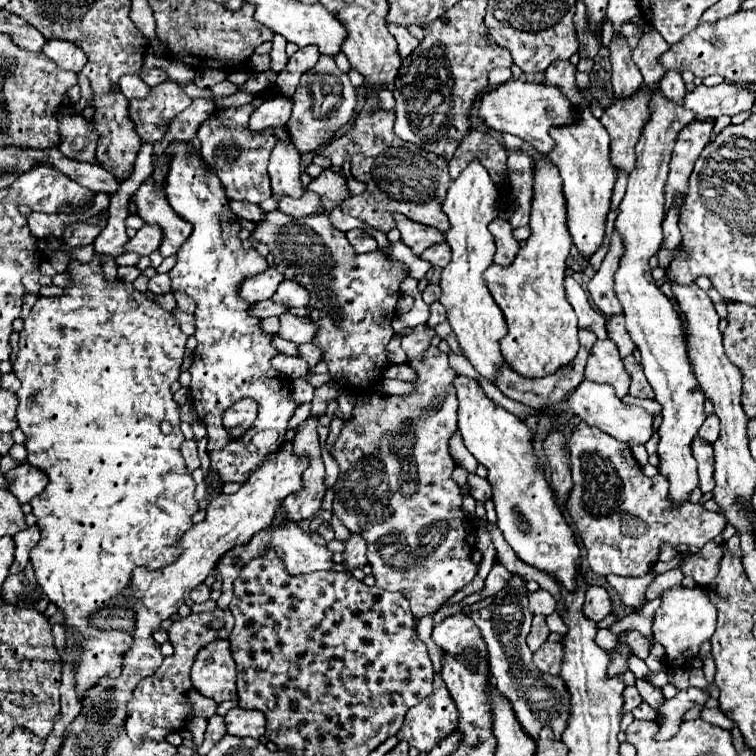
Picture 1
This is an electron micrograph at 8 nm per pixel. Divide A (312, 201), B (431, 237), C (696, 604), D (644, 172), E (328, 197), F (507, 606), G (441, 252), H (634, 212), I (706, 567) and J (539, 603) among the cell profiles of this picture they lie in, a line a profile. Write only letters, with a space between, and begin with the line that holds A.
A
B
C
D H
E
F
G
I
J

